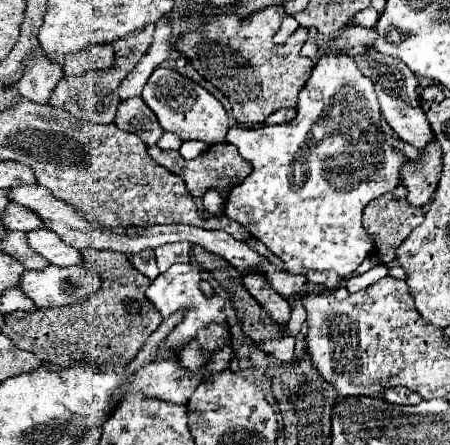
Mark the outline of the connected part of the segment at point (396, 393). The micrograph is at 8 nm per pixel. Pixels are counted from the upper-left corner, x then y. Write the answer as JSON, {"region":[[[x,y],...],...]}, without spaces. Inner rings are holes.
{"region":[[[389,387],[389,389],[385,389],[383,399],[387,403],[395,403],[395,405],[417,405],[423,401],[419,393],[407,389],[407,387]]]}

